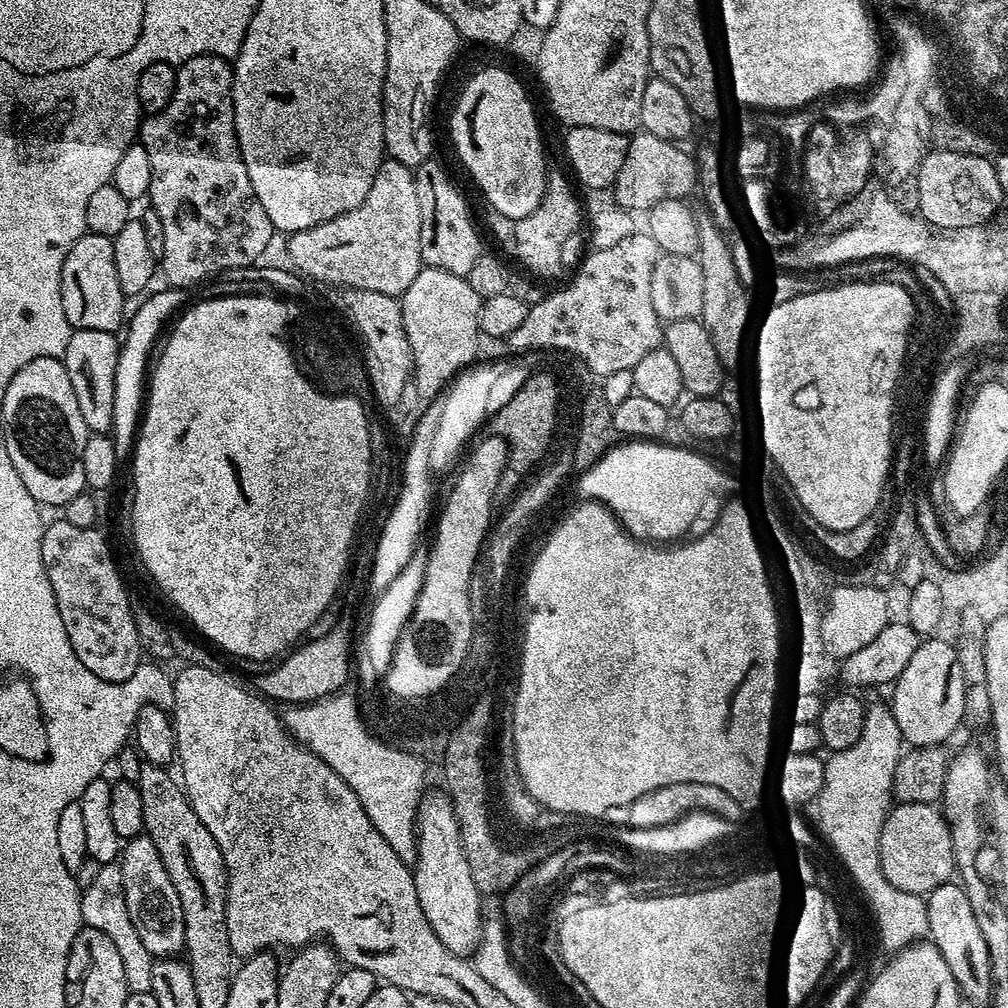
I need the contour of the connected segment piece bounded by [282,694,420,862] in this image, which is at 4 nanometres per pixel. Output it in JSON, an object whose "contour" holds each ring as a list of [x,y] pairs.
{"contour":[[[333,694],[311,704],[292,706],[282,716],[282,723],[297,744],[308,749],[318,759],[338,773],[362,802],[370,822],[382,838],[408,862],[415,855],[414,826],[409,825],[412,804],[420,787],[420,768],[408,756],[396,755],[380,746],[380,738],[364,729],[358,704],[345,694]]]}

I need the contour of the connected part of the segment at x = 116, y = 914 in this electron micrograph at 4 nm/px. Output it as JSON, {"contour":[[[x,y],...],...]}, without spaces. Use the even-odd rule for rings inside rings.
{"contour":[[[119,863],[100,865],[98,878],[90,882],[80,894],[80,909],[82,918],[87,927],[94,930],[102,930],[114,947],[118,949],[118,955],[122,958],[122,971],[126,973],[126,986],[129,992],[151,992],[150,970],[154,963],[154,957],[142,946],[134,925],[130,922],[130,914],[126,914],[126,898],[122,894],[122,870]]]}

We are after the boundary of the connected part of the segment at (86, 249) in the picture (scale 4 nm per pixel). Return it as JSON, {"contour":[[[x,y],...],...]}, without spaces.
{"contour":[[[88,232],[82,238],[78,238],[74,246],[70,246],[62,262],[60,290],[62,310],[73,329],[85,328],[115,333],[121,327],[126,316],[126,310],[124,312],[126,297],[118,286],[118,274],[114,271],[112,237]]]}

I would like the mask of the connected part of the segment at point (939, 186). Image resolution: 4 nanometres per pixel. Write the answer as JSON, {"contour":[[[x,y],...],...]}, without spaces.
{"contour":[[[932,150],[920,168],[920,177],[914,180],[918,191],[920,210],[924,212],[924,219],[929,225],[939,222],[948,227],[978,227],[987,225],[992,215],[1004,204],[1006,192],[1002,188],[996,173],[996,165],[987,156],[969,156],[966,152],[953,152],[949,150]]]}

